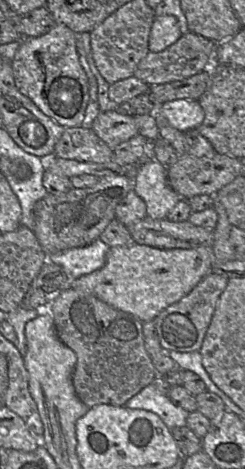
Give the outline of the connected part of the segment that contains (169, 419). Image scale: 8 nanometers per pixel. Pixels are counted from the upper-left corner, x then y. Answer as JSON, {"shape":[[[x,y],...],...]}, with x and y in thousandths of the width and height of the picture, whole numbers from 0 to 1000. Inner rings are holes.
{"shape":[[[624,819],[584,827],[506,864],[527,872],[584,872],[641,883],[694,915],[751,910],[776,878],[714,864],[665,842]]]}

